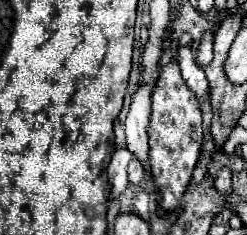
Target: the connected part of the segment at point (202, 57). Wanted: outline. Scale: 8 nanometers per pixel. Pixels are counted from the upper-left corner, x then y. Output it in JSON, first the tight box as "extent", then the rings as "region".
{"extent":[197,32,215,66],"region":[[[207,32],[199,44],[199,50],[197,50],[197,64],[199,66],[207,66],[211,64],[213,60],[213,38],[215,34],[213,32]]]}

